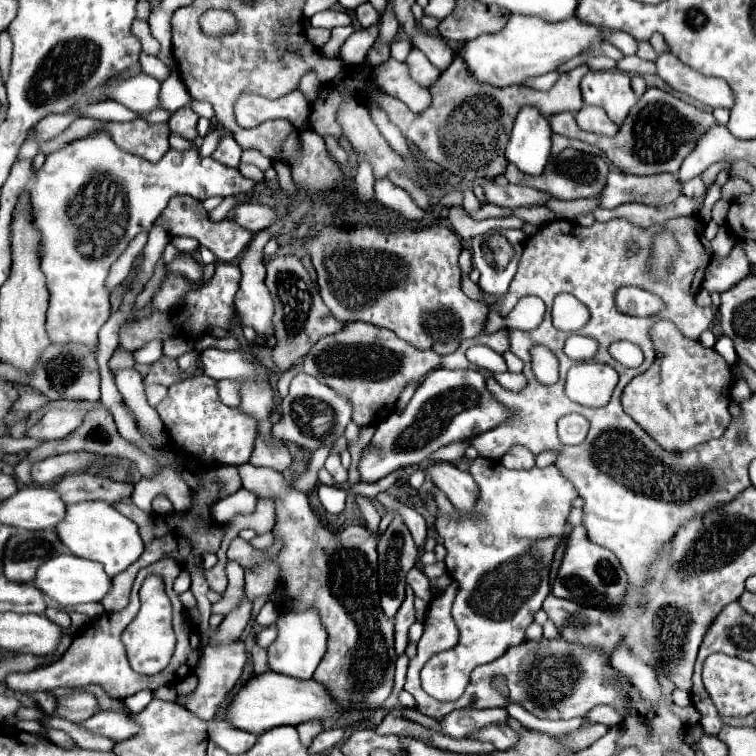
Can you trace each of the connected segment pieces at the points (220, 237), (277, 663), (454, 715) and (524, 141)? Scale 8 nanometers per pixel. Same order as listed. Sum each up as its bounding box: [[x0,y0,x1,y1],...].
[[158,196,252,262],[268,610,326,680],[438,708,508,738],[506,106,550,174]]

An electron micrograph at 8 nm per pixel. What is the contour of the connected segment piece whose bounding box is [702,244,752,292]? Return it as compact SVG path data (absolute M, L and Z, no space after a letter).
M736 244L724 260L710 262L702 288L706 288L708 292L714 292L714 290L724 292L724 290L732 288L734 284L742 282L744 278L748 278L750 274L752 274L750 262L748 262L742 246Z

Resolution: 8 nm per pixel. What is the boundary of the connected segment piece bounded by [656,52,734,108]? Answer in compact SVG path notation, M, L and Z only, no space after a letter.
M670 52L658 56L656 74L676 92L682 92L706 106L712 108L732 108L734 92L720 78L706 78L698 72L692 72L688 66L680 64Z

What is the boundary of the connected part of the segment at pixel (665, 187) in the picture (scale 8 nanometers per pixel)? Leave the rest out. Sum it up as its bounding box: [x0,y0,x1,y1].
[596,172,682,208]

